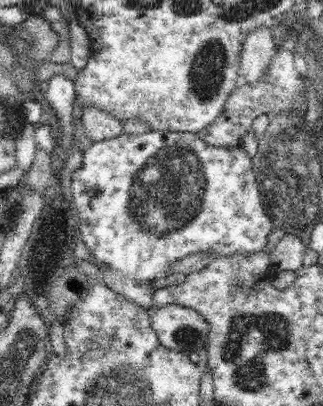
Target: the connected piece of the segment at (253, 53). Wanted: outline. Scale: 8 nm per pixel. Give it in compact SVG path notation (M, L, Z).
M259 26L248 33L240 53L241 72L248 83L256 84L272 61L275 49L269 26Z

